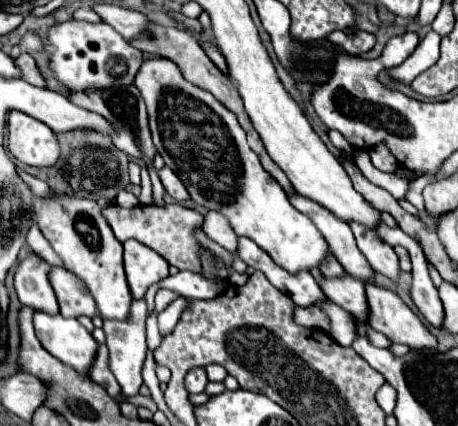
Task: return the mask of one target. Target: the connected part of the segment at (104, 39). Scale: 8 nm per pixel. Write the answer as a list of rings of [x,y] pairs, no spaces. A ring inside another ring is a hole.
[[[76,19],[56,23],[48,29],[46,45],[48,45],[48,67],[70,93],[88,89],[102,91],[110,87],[132,85],[144,61],[142,53],[136,47],[132,47],[120,33],[112,31],[112,27],[108,27],[106,23],[88,23]]]

